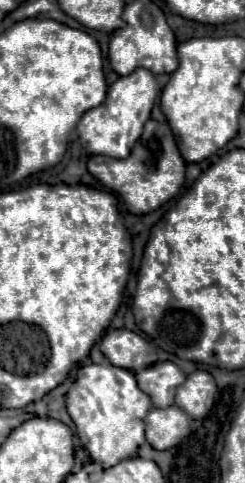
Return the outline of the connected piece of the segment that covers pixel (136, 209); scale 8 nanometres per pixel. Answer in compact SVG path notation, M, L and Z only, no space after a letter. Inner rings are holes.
M150 119L144 127L142 137L134 145L130 157L126 159L112 159L102 155L92 155L88 159L88 171L110 191L118 193L122 201L126 203L128 211L134 215L146 215L150 211L156 211L166 201L176 197L181 191L185 181L186 161L182 159L174 135L168 127L168 123L158 123Z

